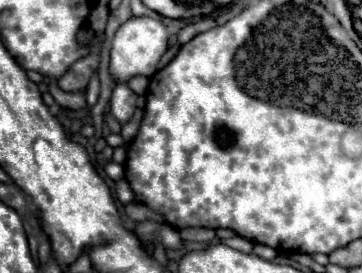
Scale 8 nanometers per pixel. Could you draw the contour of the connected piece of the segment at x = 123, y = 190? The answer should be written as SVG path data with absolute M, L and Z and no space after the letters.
M124 178L116 182L116 196L118 196L118 200L120 200L122 204L134 202L134 192L130 190L130 186L128 186L128 182L126 182Z

